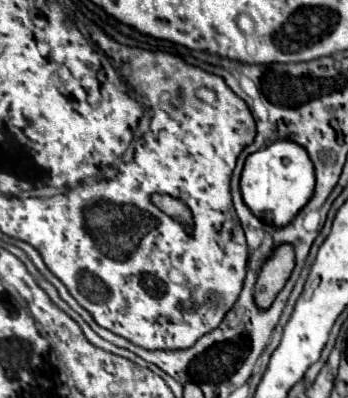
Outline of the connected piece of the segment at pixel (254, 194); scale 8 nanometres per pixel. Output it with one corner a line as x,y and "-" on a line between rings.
289,140
273,142
245,160
245,168
241,174
243,200
259,220
269,222
275,228
287,226
311,200
313,190
315,190
313,164
307,152
295,142

